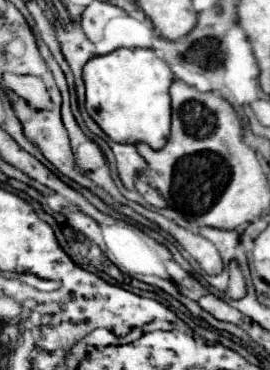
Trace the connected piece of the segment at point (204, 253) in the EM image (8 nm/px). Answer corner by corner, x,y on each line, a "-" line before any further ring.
133,202
133,210
139,212
141,216
149,218
151,222
155,222
155,224
157,224
159,228
163,228
165,232
169,232
169,234
199,262
199,266
203,268
205,274
215,276
215,274
221,274
221,272
223,272
221,254
219,254
219,250
217,250
207,238
203,238
203,236
199,236
199,234
193,234
193,232
177,226
173,220
169,220
169,218
157,214
157,212
151,212
151,210
135,204
135,202

